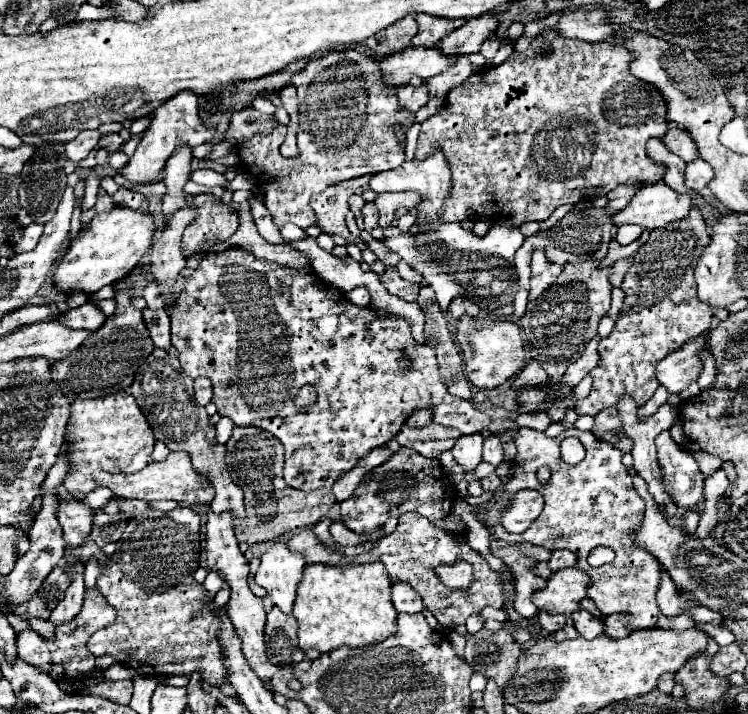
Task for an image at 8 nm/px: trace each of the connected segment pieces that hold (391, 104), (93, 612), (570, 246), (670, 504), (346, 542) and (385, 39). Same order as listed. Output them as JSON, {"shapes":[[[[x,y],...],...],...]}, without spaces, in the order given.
{"shapes":[[[[352,50],[346,52],[348,58],[338,54],[332,52],[326,58],[312,60],[304,72],[292,76],[292,84],[300,96],[300,156],[283,158],[280,154],[281,137],[287,133],[282,124],[272,134],[254,136],[238,148],[240,168],[258,178],[264,204],[276,226],[294,222],[300,228],[308,228],[316,222],[316,214],[310,208],[312,194],[320,194],[340,180],[392,170],[404,162],[404,146],[396,140],[392,124],[398,122],[410,128],[414,114],[398,110],[396,90],[384,88],[376,72],[378,60]]],[[[92,588],[84,596],[84,606],[82,606],[80,614],[72,622],[62,624],[62,626],[56,628],[56,640],[54,642],[48,642],[48,648],[52,652],[52,660],[56,664],[62,664],[64,666],[64,674],[68,678],[84,680],[88,676],[88,672],[94,668],[94,660],[96,658],[88,652],[86,642],[88,642],[88,638],[94,632],[98,632],[98,630],[106,628],[108,624],[112,624],[114,622],[114,616],[116,616],[116,612],[112,610],[112,606],[104,600],[104,596],[100,596],[100,592],[96,592],[96,588]]],[[[586,208],[580,214],[578,212],[568,212],[564,216],[564,220],[558,224],[558,228],[552,228],[548,236],[528,236],[526,242],[522,244],[522,248],[516,252],[516,272],[518,272],[518,292],[514,298],[514,316],[522,318],[526,312],[526,304],[528,304],[528,284],[530,284],[530,256],[532,250],[540,248],[546,252],[548,260],[554,264],[582,264],[588,260],[596,260],[596,268],[602,268],[602,262],[606,258],[608,252],[608,244],[612,240],[612,218],[606,216],[606,210],[600,208]]],[[[624,396],[624,400],[620,400],[620,404],[618,404],[616,408],[618,408],[620,420],[624,422],[624,432],[626,432],[628,438],[632,438],[632,442],[634,442],[634,448],[632,448],[634,464],[632,464],[632,468],[636,470],[636,474],[638,474],[640,478],[644,478],[644,482],[648,484],[648,492],[652,494],[652,498],[656,500],[656,504],[664,510],[666,518],[672,518],[672,516],[678,512],[678,506],[676,506],[676,502],[672,500],[672,496],[668,494],[668,490],[664,488],[664,476],[660,474],[654,438],[656,438],[660,432],[670,430],[670,428],[674,426],[674,422],[676,422],[676,418],[678,418],[678,410],[666,402],[666,404],[662,406],[662,410],[658,410],[658,414],[654,414],[654,416],[650,416],[648,420],[640,422],[640,418],[636,416],[636,402],[634,402],[634,400],[628,400],[628,396]]],[[[334,522],[330,526],[330,534],[334,538],[336,544],[342,544],[342,546],[352,546],[352,544],[362,544],[367,541],[375,542],[380,540],[384,536],[384,530],[376,530],[376,532],[370,532],[370,534],[356,534],[352,532],[350,528],[346,528],[342,522]]],[[[414,14],[404,16],[402,20],[398,20],[396,24],[384,28],[382,32],[370,36],[366,40],[366,44],[378,54],[378,56],[388,56],[392,52],[400,52],[402,48],[410,46],[410,40],[416,36],[418,32],[418,22],[414,18]]]]}

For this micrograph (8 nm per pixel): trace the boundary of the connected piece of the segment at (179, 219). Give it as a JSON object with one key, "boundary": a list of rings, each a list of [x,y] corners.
{"boundary":[[[186,202],[168,222],[166,222],[166,230],[162,232],[160,240],[152,246],[150,254],[152,254],[152,276],[158,282],[166,302],[170,300],[170,288],[174,286],[176,278],[180,276],[180,270],[186,266],[186,260],[182,256],[180,250],[180,240],[182,240],[182,232],[188,224],[192,224],[196,220],[196,204],[194,202]]]}

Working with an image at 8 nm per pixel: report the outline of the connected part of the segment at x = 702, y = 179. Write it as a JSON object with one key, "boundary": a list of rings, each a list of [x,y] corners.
{"boundary":[[[696,158],[694,162],[686,164],[686,170],[684,170],[684,184],[690,188],[690,190],[702,190],[708,182],[712,180],[712,168],[710,164],[706,164],[704,160]]]}

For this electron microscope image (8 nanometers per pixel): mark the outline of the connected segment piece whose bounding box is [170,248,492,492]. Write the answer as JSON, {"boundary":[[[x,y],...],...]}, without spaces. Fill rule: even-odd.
{"boundary":[[[230,248],[228,252],[222,254],[208,254],[200,260],[198,268],[192,272],[192,276],[186,278],[184,290],[174,306],[174,310],[170,312],[172,318],[172,346],[178,350],[178,360],[184,368],[184,372],[190,378],[198,378],[198,376],[208,376],[214,382],[214,396],[212,402],[218,408],[220,416],[230,418],[236,426],[256,426],[262,428],[266,432],[270,432],[272,436],[276,436],[286,450],[286,464],[284,464],[284,480],[288,486],[298,488],[298,490],[318,490],[318,488],[332,488],[332,484],[338,480],[340,474],[346,474],[348,470],[352,470],[356,466],[356,462],[366,456],[370,450],[386,446],[404,426],[406,418],[416,410],[416,408],[430,408],[434,412],[434,422],[444,424],[444,426],[452,426],[458,428],[462,434],[476,434],[488,428],[488,424],[492,422],[492,418],[488,414],[482,414],[470,400],[464,398],[456,398],[452,394],[448,394],[446,382],[438,370],[438,360],[436,354],[430,346],[418,344],[412,334],[410,334],[410,322],[404,318],[398,318],[390,312],[382,312],[382,310],[374,310],[372,306],[356,306],[352,304],[346,294],[330,284],[322,286],[322,282],[314,276],[312,270],[294,270],[288,266],[282,266],[282,276],[278,270],[278,264],[270,264],[264,260],[254,258],[250,252],[244,252],[242,248]],[[400,352],[408,352],[410,360],[412,360],[412,368],[410,370],[402,370],[398,366],[398,358]],[[304,384],[310,384],[316,388],[316,402],[306,406],[306,408],[298,408],[294,404],[294,398],[298,394],[298,388],[302,388]]]}

